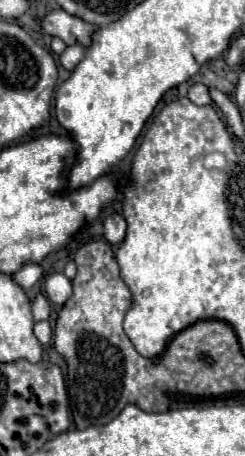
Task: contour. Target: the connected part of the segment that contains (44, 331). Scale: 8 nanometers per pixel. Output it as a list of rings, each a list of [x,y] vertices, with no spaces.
[[[48,320],[38,322],[38,324],[34,326],[34,334],[36,334],[36,338],[38,338],[44,346],[48,346],[50,340],[52,340],[52,326],[50,326],[50,322],[48,322]]]

